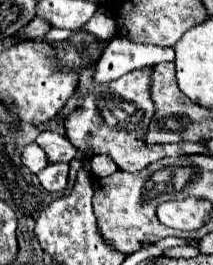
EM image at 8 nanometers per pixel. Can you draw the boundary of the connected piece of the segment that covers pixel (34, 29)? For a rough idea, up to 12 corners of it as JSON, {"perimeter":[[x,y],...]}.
{"perimeter":[[35,19],[25,27],[27,37],[43,39],[51,29],[43,19]]}

